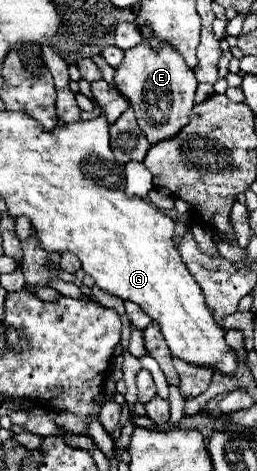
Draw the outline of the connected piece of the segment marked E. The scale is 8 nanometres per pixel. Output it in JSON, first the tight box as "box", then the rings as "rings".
{"box":[115,27,197,145],"rings":[[[143,27],[143,43],[127,51],[123,63],[115,69],[115,89],[129,101],[131,109],[135,111],[137,125],[149,145],[155,145],[173,139],[189,123],[189,113],[195,105],[193,97],[197,89],[197,79],[187,63],[183,63],[181,55],[175,55],[171,47],[163,45],[159,53],[151,49],[147,43],[149,37],[151,31]]]}

